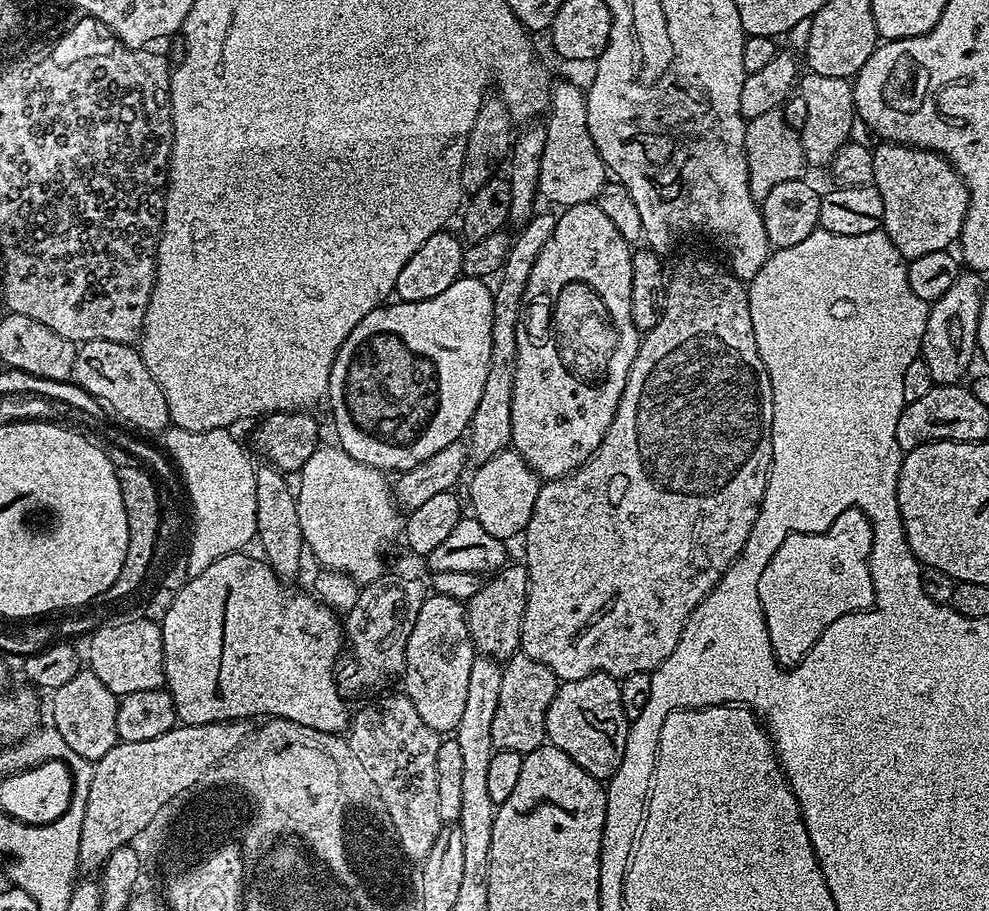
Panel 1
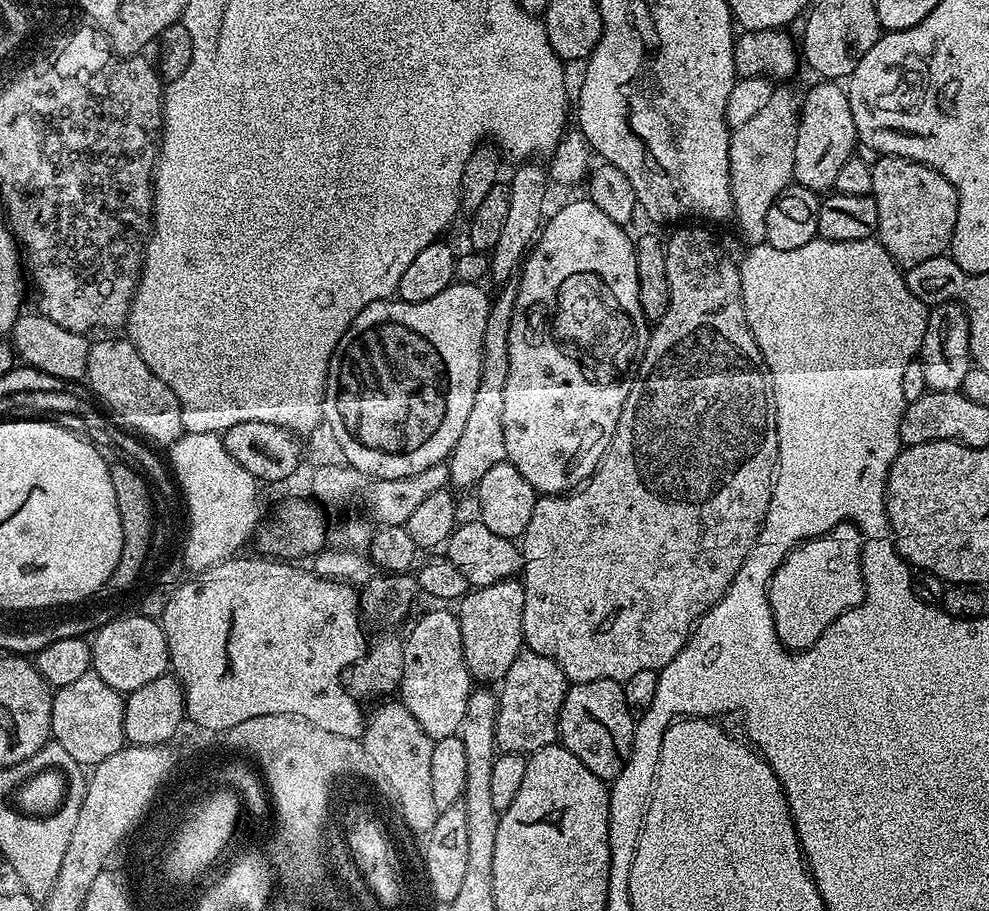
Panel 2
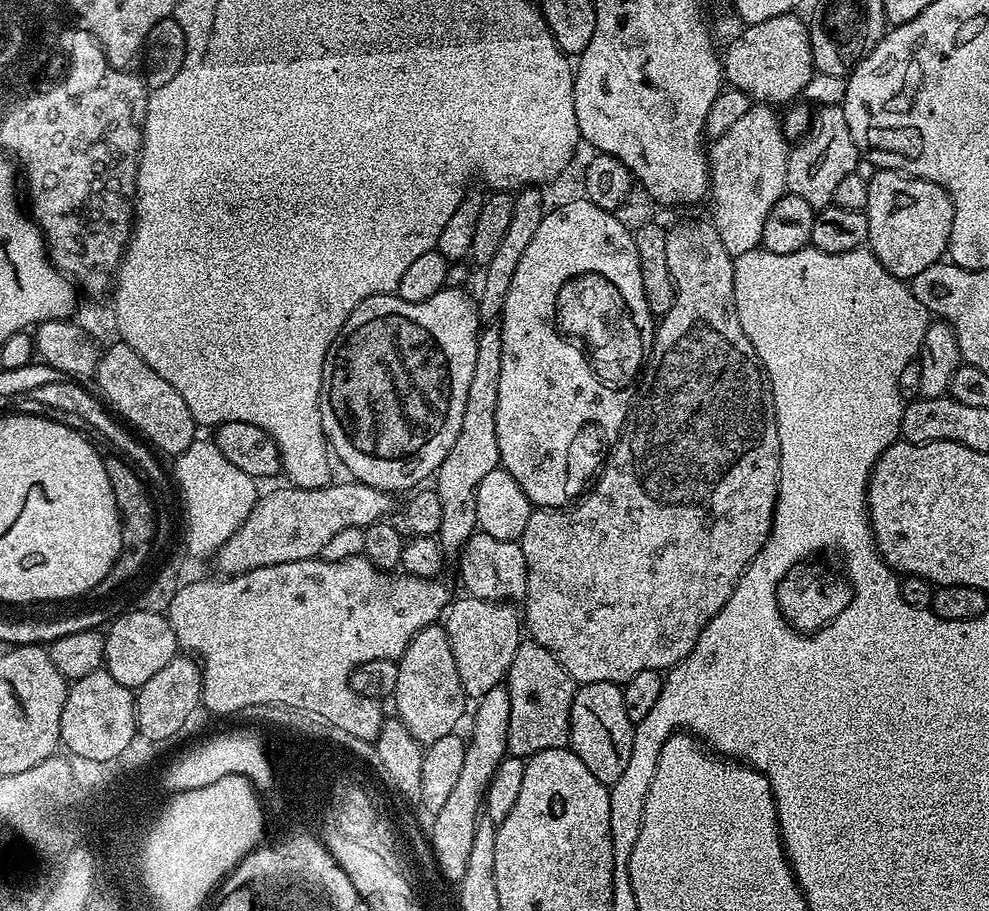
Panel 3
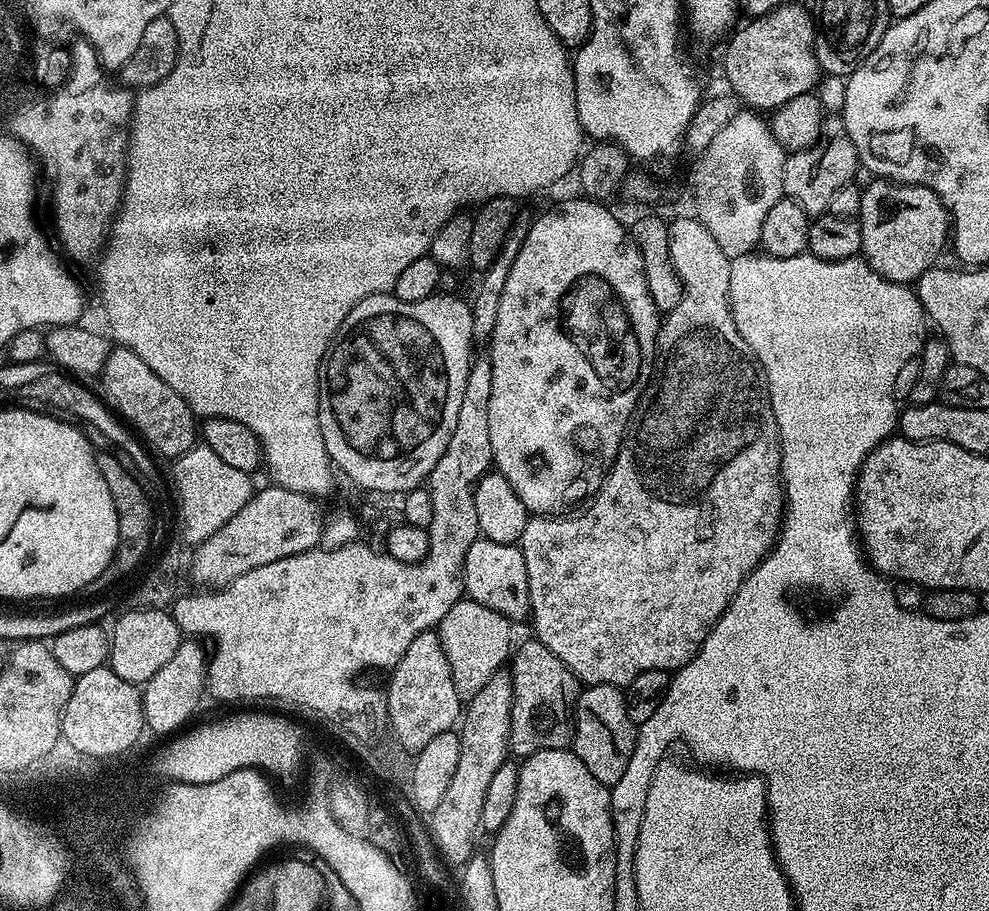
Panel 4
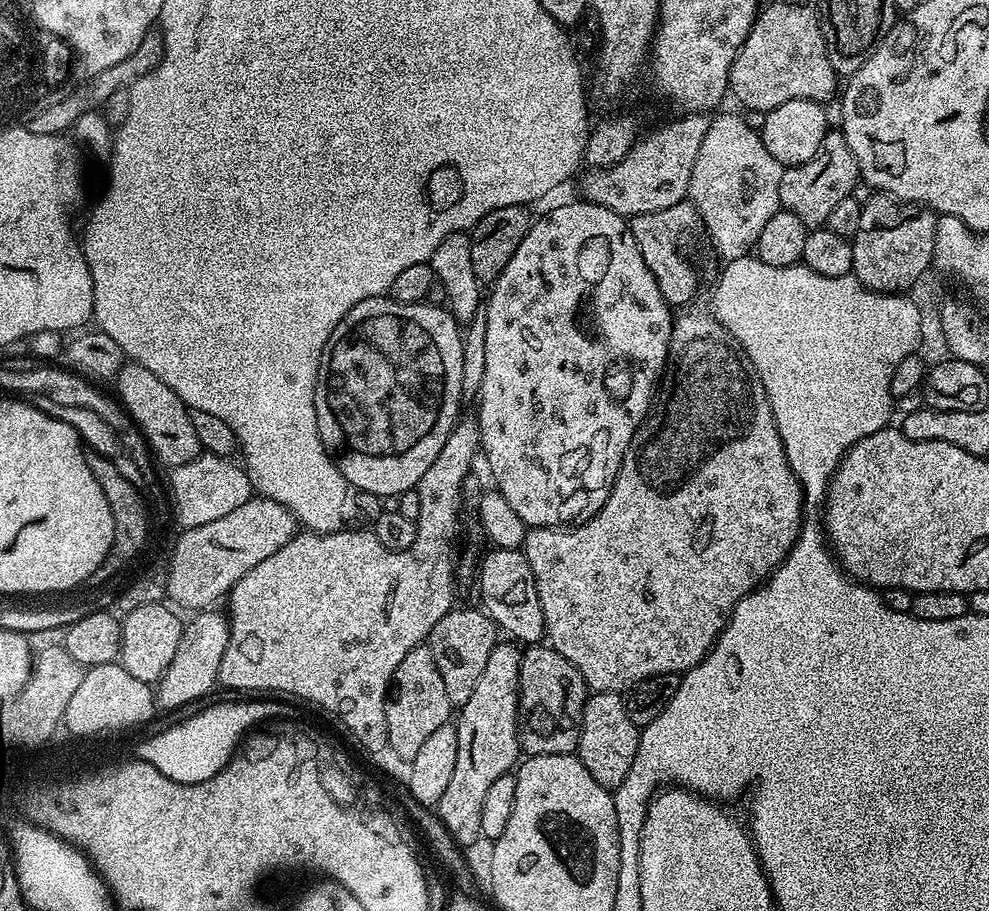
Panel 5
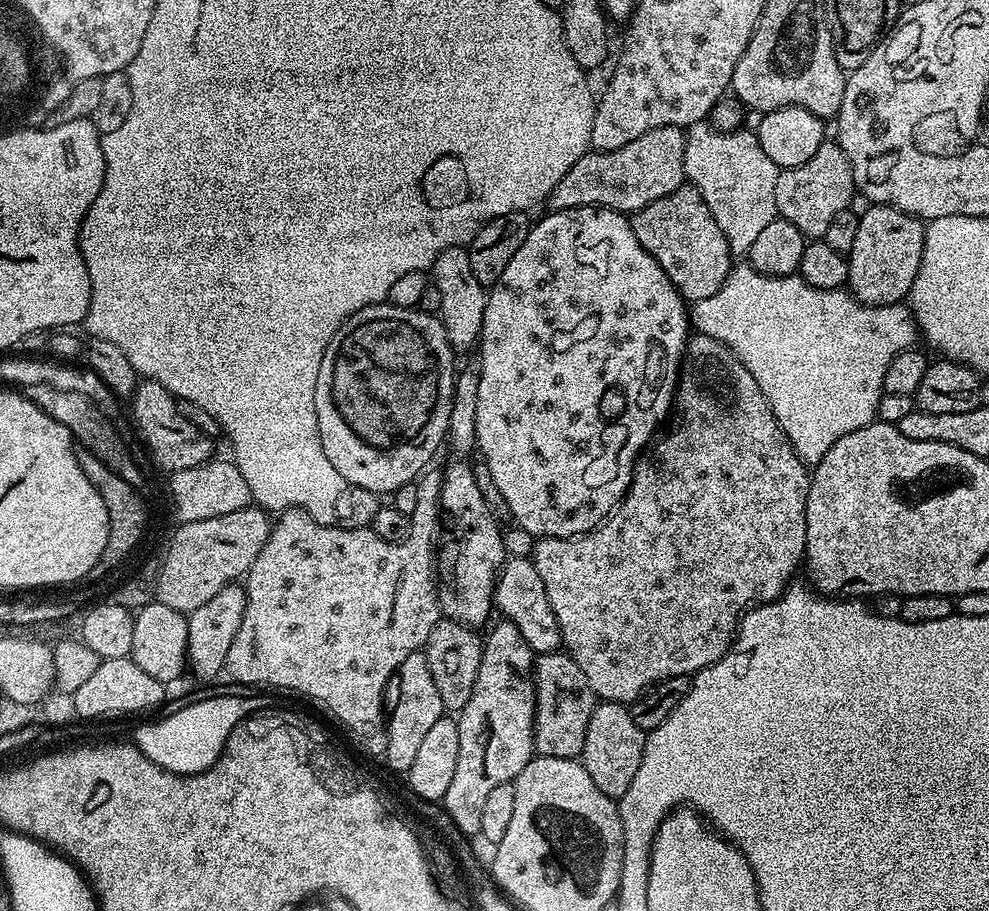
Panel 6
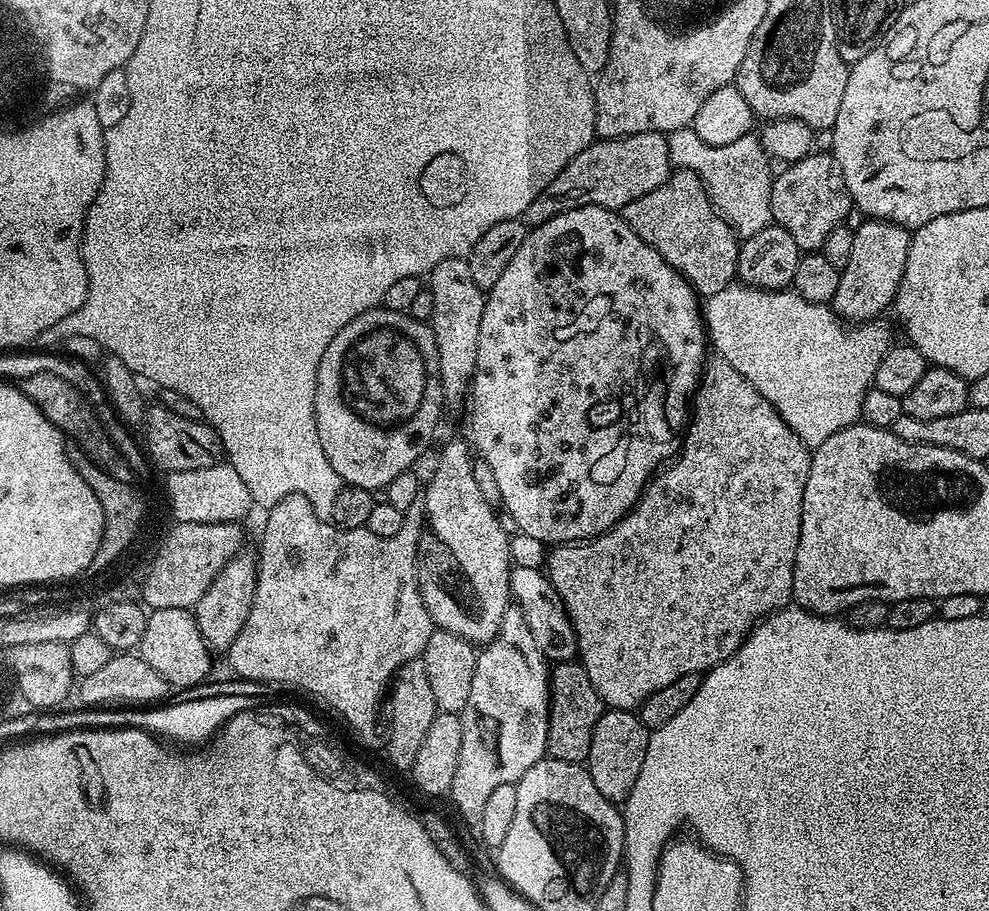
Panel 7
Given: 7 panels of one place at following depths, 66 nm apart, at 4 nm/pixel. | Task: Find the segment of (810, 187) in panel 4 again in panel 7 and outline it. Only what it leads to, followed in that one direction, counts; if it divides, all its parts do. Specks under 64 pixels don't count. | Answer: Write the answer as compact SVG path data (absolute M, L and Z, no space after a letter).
M812 150L802 159L781 167L770 190L773 221L787 230L804 254L821 251L830 232L845 223L849 219L848 211L854 208L836 157L824 152Z

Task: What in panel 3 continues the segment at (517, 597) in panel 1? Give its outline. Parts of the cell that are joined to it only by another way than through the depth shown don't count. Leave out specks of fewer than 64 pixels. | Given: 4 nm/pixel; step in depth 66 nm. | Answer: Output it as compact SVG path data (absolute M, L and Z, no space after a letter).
M470 595L461 597L449 605L444 627L464 693L469 699L479 700L507 677L510 662L522 639L522 622L517 609L515 612L515 607L509 603L474 599Z

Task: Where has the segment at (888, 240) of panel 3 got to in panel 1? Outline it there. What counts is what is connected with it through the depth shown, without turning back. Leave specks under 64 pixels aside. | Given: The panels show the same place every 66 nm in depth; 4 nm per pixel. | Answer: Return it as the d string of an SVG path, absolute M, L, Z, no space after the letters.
M891 142L877 145L872 148L872 183L882 194L882 231L904 255L905 261L922 258L922 254L949 251L959 241L968 213L968 188L963 178L939 152Z

